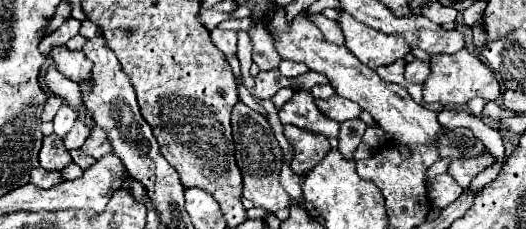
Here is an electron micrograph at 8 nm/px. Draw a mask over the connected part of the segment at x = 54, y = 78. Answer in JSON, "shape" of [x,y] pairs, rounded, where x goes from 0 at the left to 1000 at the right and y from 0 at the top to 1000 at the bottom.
{"shape":[[[97,271],[97,288],[89,297],[89,323],[86,323],[86,367],[93,384],[93,402],[108,428],[116,428],[120,463],[131,463],[139,480],[146,480],[146,524],[162,533],[173,568],[181,550],[177,533],[177,498],[169,498],[169,480],[162,480],[162,445],[154,445],[154,393],[150,393],[150,367],[124,341],[112,306],[108,306],[108,279]]]}

